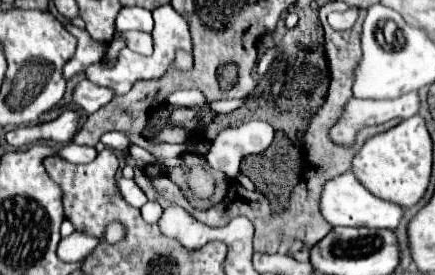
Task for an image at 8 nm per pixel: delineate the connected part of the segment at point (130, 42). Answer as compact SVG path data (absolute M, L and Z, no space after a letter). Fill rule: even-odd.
M128 31L124 33L124 41L128 45L128 49L132 51L150 51L152 49L152 35L150 33L140 33L140 31Z

